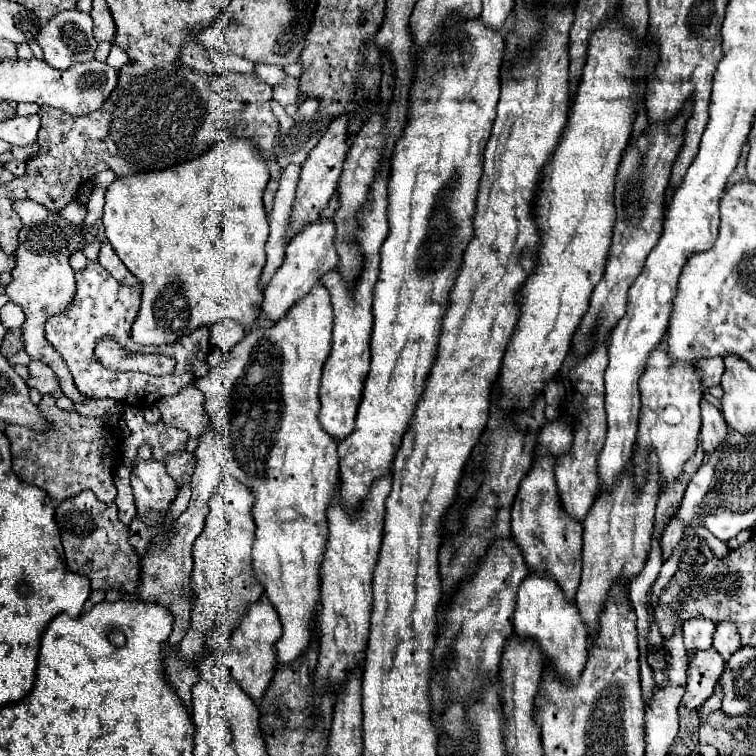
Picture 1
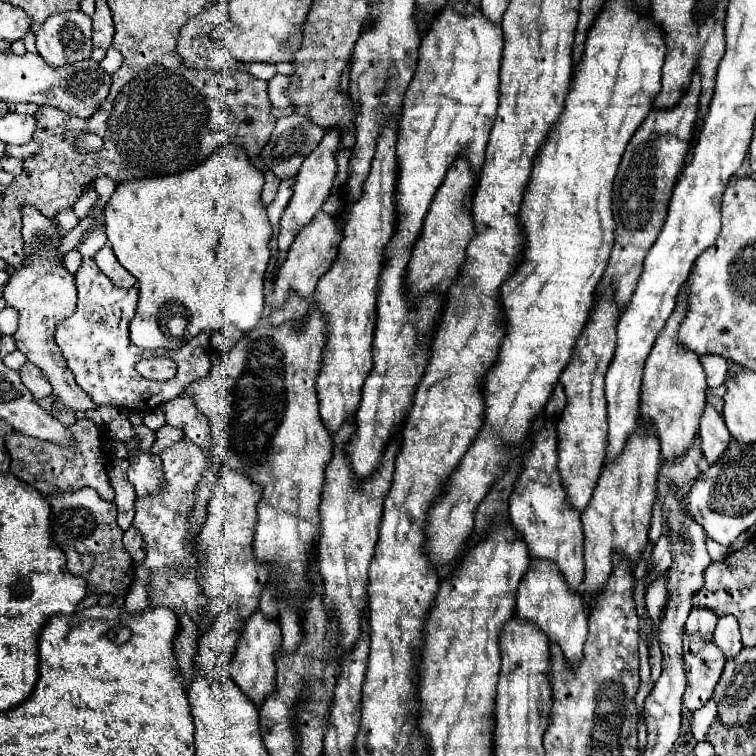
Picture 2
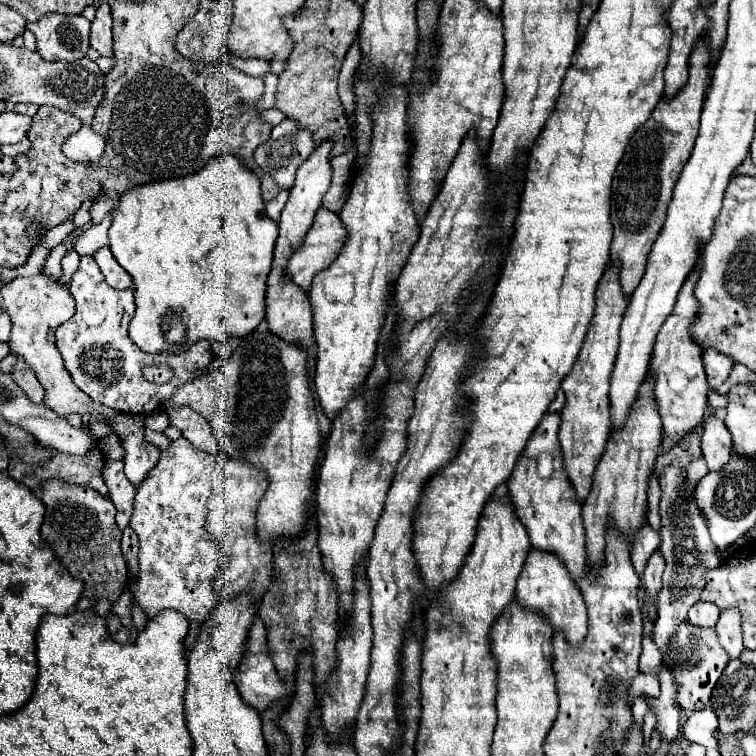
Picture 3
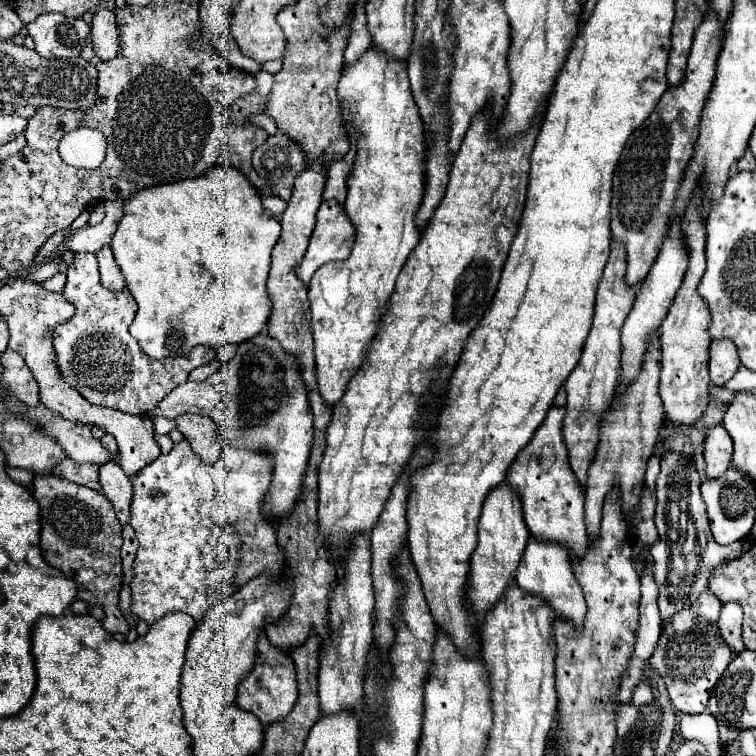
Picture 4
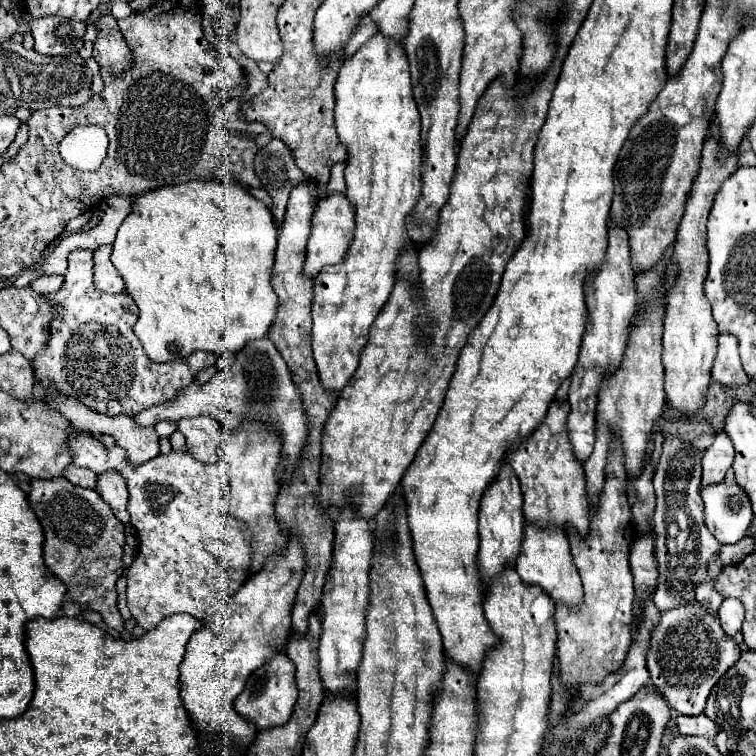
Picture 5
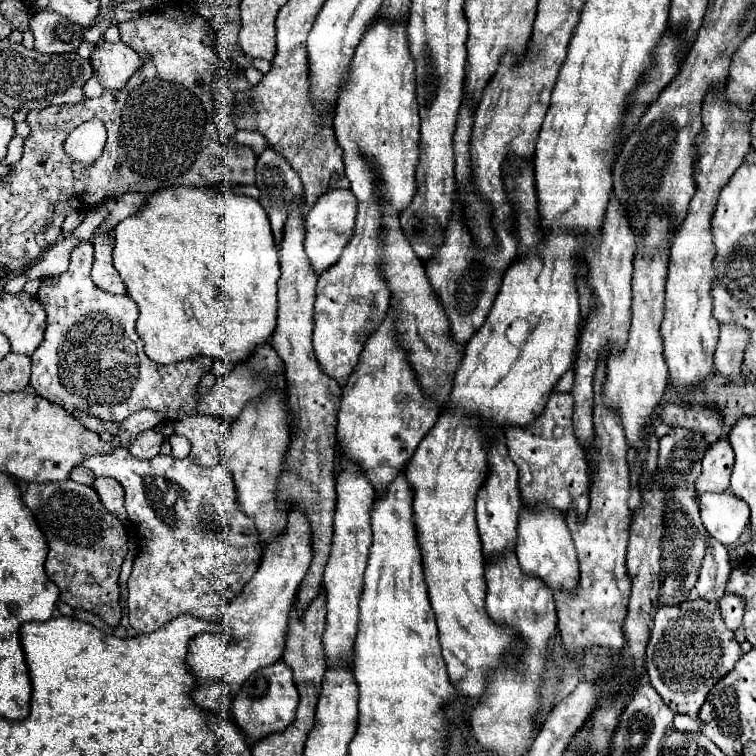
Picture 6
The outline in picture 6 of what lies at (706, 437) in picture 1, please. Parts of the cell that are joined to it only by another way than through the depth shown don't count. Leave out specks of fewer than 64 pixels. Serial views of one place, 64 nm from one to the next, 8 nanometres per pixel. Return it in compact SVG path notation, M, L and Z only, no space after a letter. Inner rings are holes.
M726 440L712 444L702 458L702 474L696 478L696 494L704 492L724 492L730 484L734 464L732 446Z

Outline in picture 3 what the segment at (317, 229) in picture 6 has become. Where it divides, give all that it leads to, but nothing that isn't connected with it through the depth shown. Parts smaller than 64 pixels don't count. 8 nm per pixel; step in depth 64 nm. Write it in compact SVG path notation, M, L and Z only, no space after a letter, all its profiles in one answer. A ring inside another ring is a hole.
M320 206L310 232L306 234L302 250L296 250L288 260L290 278L302 290L310 290L316 272L326 268L338 258L346 240L348 240L348 230L340 222L340 216Z

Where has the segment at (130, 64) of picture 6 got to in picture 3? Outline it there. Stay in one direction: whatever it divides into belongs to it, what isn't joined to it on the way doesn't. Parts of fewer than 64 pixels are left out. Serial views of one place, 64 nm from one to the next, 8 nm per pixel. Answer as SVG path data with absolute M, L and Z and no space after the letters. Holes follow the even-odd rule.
M102 2L96 10L96 18L92 22L90 46L100 56L112 56L112 12L106 2Z

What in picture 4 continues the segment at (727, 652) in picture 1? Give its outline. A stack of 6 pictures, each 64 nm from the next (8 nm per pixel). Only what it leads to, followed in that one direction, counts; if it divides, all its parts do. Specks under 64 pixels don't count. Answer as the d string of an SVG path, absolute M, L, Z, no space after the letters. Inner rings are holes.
M736 602L724 604L720 610L718 626L724 642L728 642L734 654L740 654L746 648L742 642L742 606Z

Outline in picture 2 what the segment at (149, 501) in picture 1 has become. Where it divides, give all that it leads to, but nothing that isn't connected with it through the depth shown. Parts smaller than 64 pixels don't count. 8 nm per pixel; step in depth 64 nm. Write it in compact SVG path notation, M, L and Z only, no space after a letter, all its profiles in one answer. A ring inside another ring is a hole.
M138 446L130 452L130 466L128 466L128 480L136 488L136 496L148 494L152 490L160 490L160 458L152 452L142 452Z

